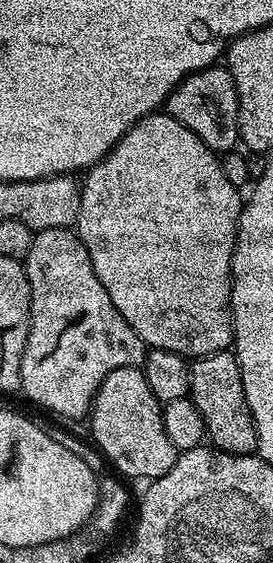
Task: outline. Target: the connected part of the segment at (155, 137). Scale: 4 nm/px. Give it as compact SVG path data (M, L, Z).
M157 111L143 117L102 160L83 174L80 187L80 210L74 226L80 241L90 255L90 263L94 267L94 275L98 275L98 283L106 287L106 295L110 295L110 303L118 307L122 319L130 323L132 330L144 340L145 346L153 349L174 351L179 357L195 359L211 353L223 353L233 344L232 327L232 256L236 246L236 228L240 222L242 193L230 179L226 179L226 171L221 158L212 152L190 127L182 127L178 119L174 119L167 111Z

